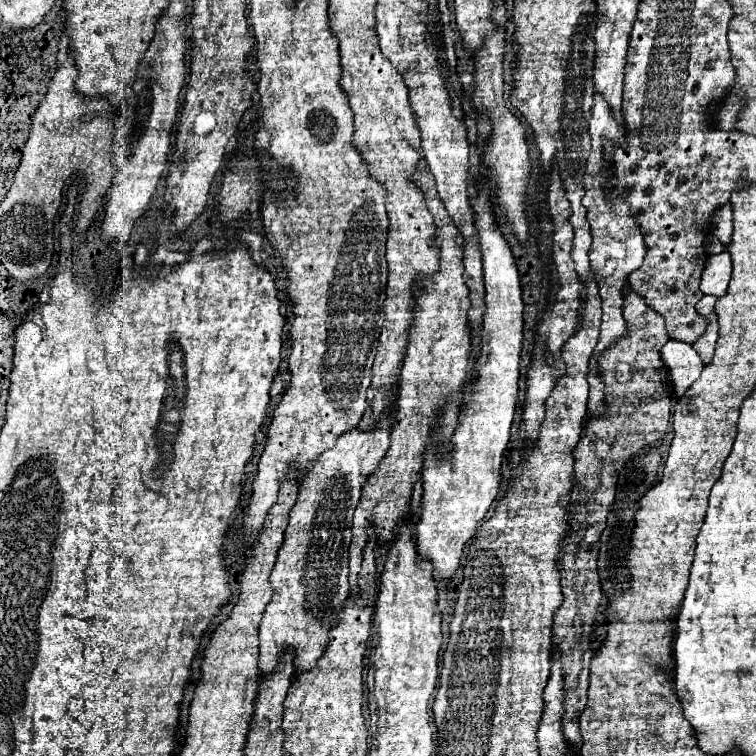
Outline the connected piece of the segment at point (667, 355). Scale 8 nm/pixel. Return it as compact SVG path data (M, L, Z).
M669 340L661 348L661 358L663 358L665 366L669 368L669 374L673 378L673 386L675 386L675 394L679 398L699 378L699 374L703 370L703 362L691 344L683 344L677 340Z

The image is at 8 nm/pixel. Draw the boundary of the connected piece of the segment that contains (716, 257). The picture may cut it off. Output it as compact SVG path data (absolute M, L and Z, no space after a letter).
M713 254L707 260L707 266L701 274L701 292L723 296L731 278L731 260L729 254Z

